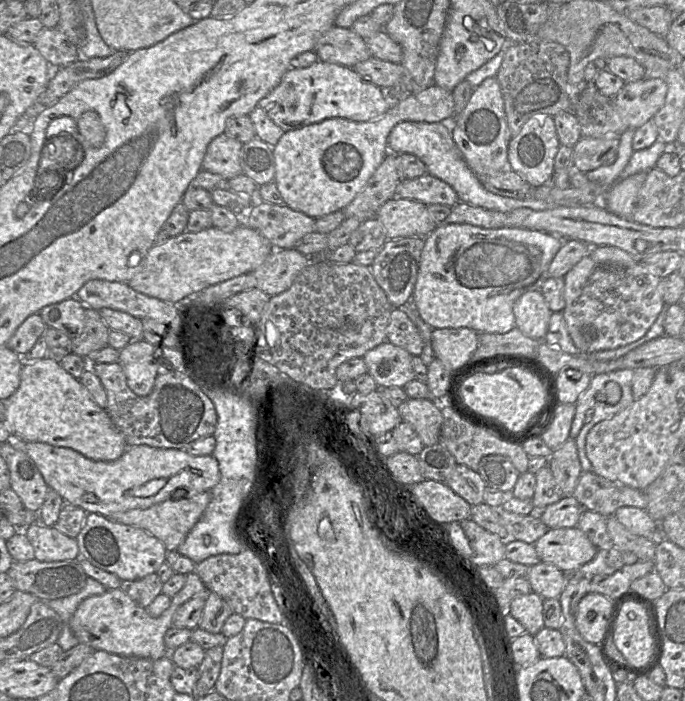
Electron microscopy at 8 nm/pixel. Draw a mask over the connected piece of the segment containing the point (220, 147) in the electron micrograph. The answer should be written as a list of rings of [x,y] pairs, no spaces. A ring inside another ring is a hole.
[[[222,133],[207,146],[202,169],[227,180],[242,174],[240,165],[242,147],[241,142]]]

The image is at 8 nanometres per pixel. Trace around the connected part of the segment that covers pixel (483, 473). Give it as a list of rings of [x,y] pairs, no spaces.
[[[503,455],[484,456],[478,466],[478,473],[487,487],[510,494],[520,476],[510,459]]]

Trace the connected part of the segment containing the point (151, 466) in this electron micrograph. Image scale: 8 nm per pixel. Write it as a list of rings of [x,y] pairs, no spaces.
[[[17,441],[17,446],[18,448],[24,450],[28,454],[28,456],[34,461],[48,487],[59,493],[61,497],[64,499],[65,503],[78,506],[83,510],[85,510],[87,513],[97,513],[105,517],[110,517],[112,514],[116,512],[125,512],[132,509],[149,508],[155,504],[170,499],[172,493],[178,488],[190,489],[192,491],[210,491],[211,488],[213,488],[220,480],[219,464],[217,459],[213,455],[192,456],[186,453],[183,449],[156,448],[148,445],[127,446],[125,452],[120,458],[114,461],[106,462],[106,461],[93,461],[71,448],[53,446],[51,444],[43,442]]]

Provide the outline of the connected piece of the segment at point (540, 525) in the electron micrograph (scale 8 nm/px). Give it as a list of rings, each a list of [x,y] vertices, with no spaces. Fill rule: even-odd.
[[[499,509],[502,525],[507,531],[507,540],[534,544],[549,528],[535,514],[518,515]]]

